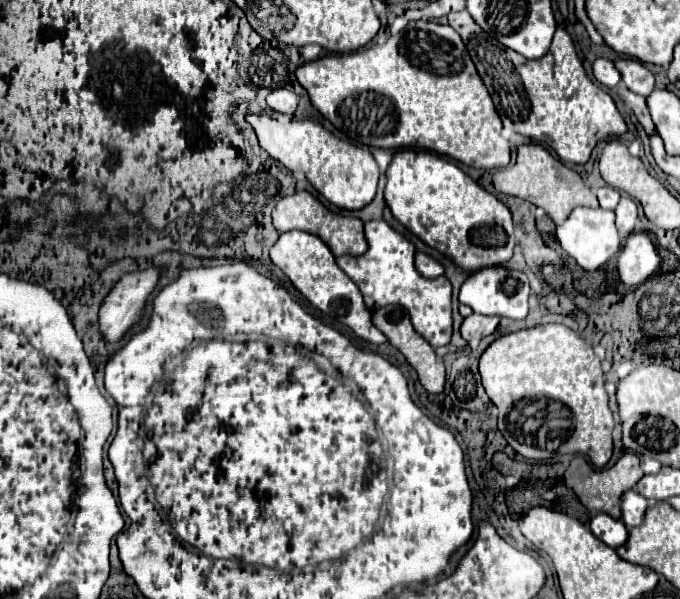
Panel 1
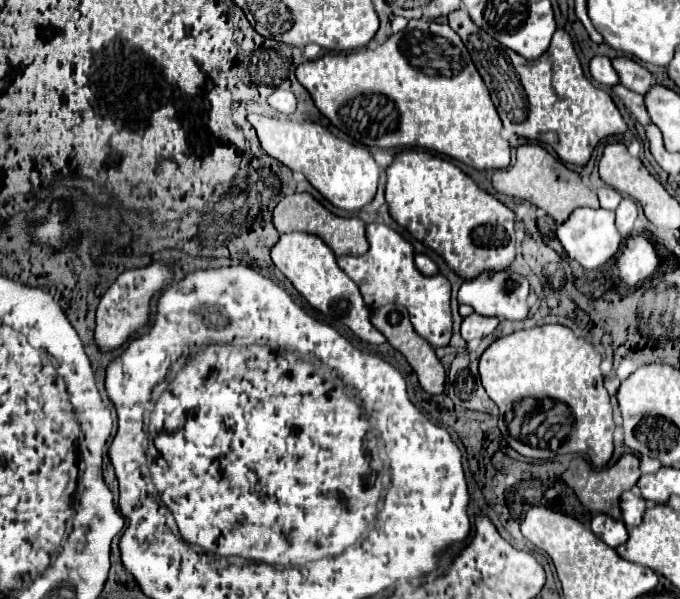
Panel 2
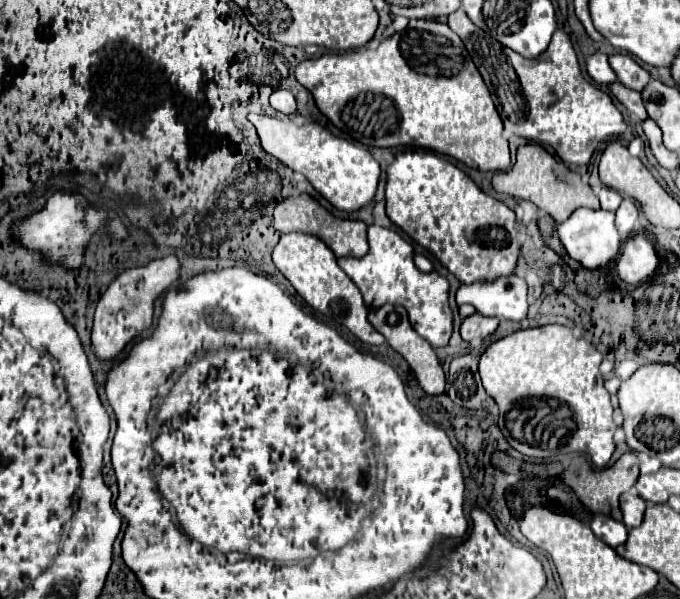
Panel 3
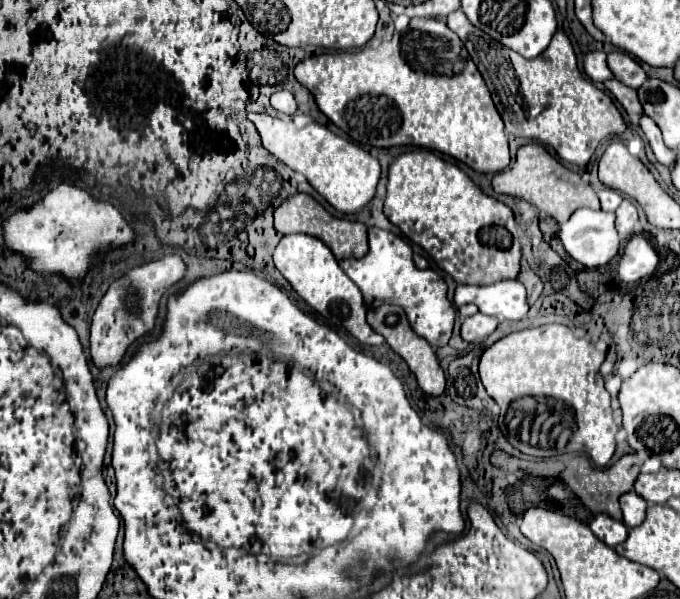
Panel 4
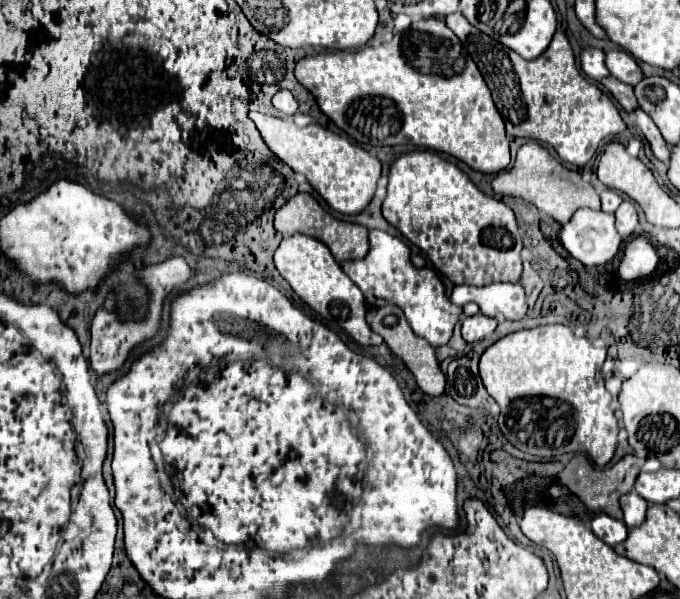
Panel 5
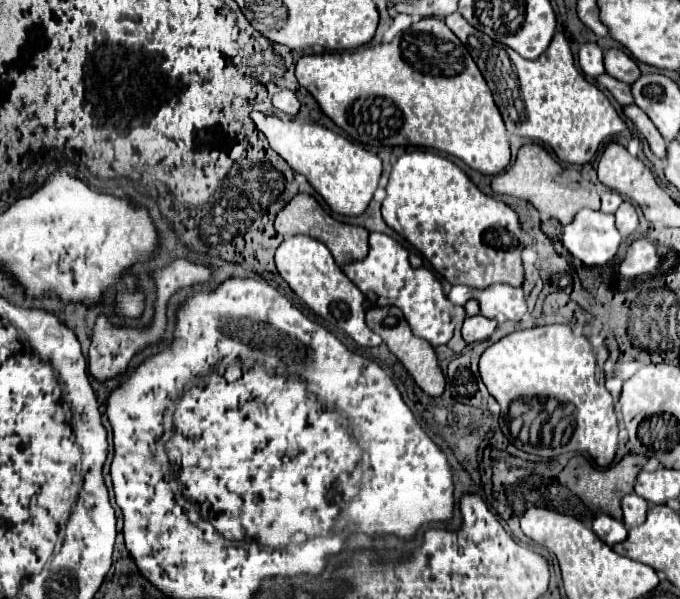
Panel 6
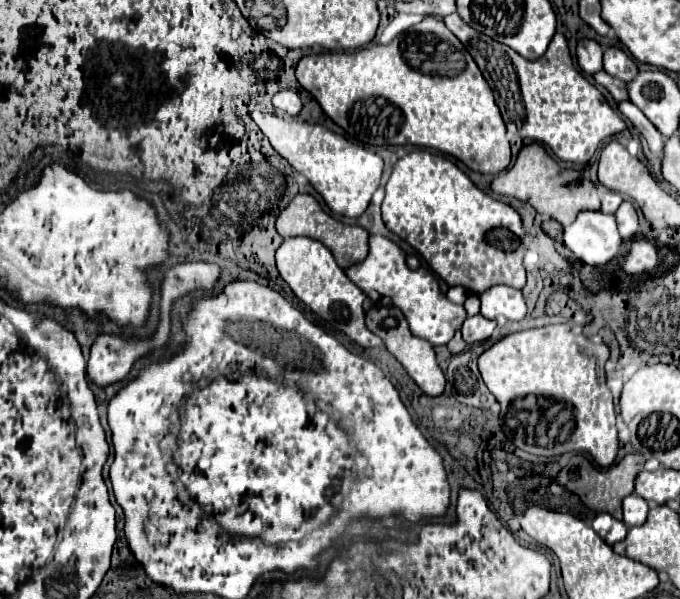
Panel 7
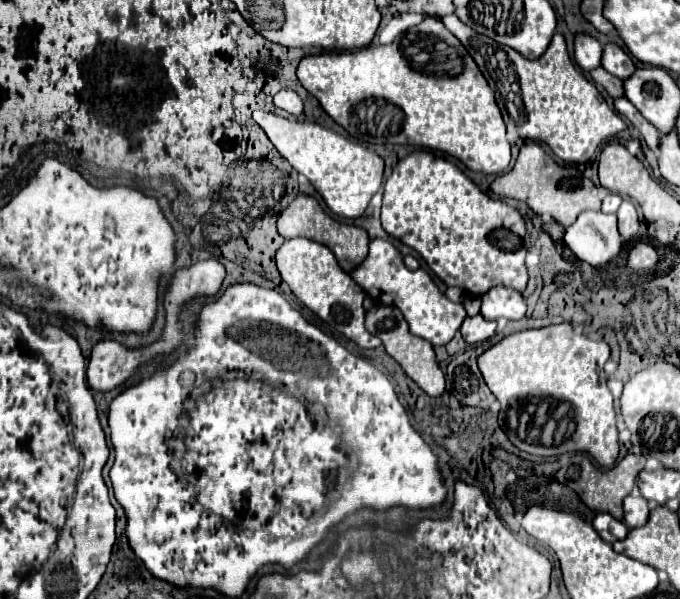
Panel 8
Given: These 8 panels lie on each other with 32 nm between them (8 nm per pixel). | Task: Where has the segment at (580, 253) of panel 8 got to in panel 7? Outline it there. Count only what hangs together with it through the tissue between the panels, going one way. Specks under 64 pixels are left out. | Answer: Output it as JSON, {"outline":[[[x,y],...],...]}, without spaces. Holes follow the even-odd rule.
{"outline":[[[582,210],[576,220],[564,228],[564,244],[584,264],[602,266],[616,256],[622,238],[614,214]]]}

